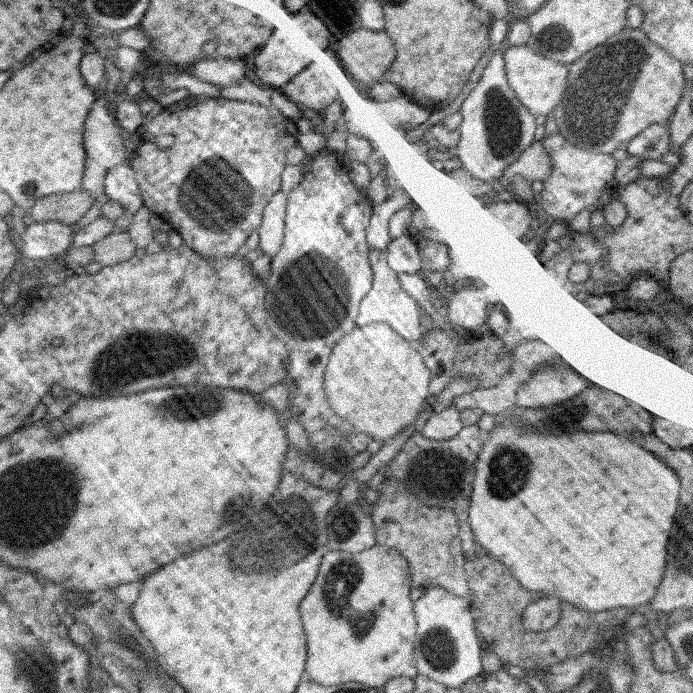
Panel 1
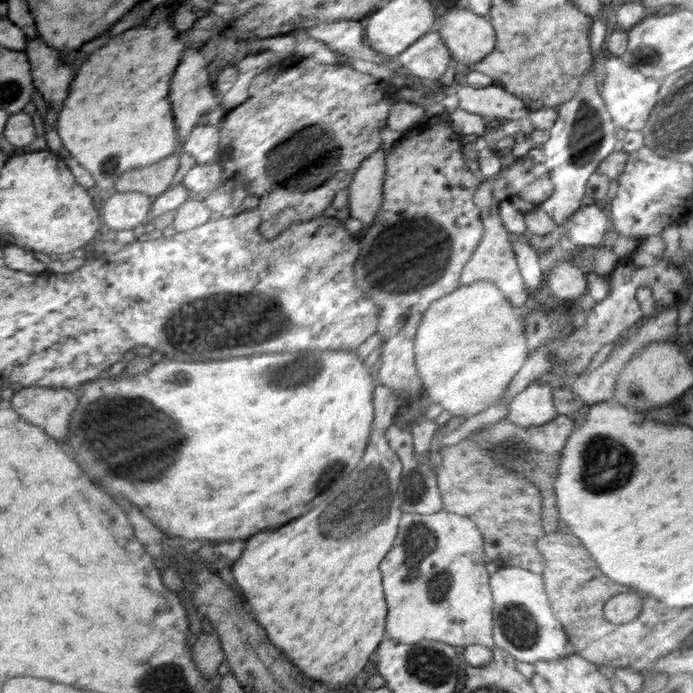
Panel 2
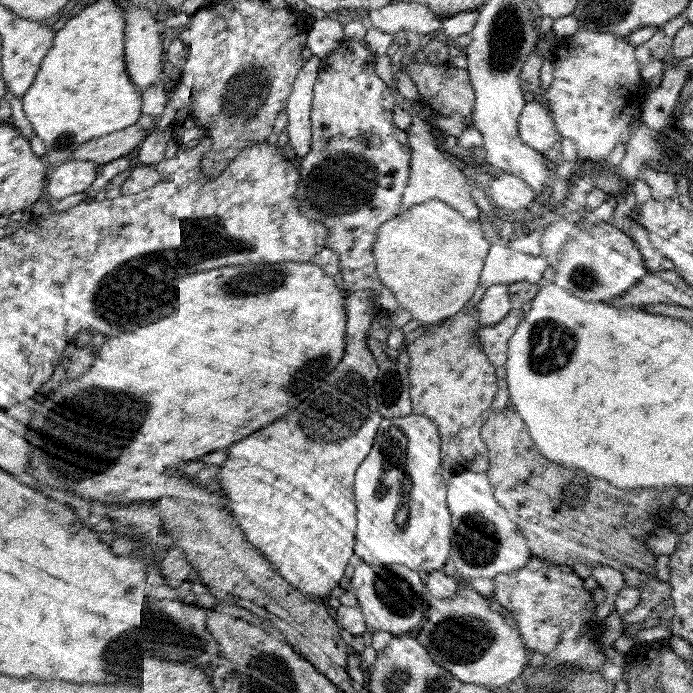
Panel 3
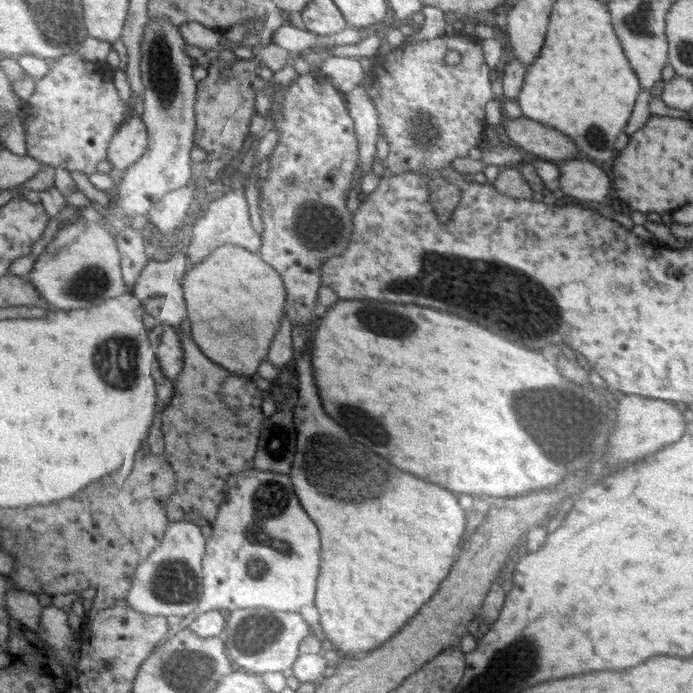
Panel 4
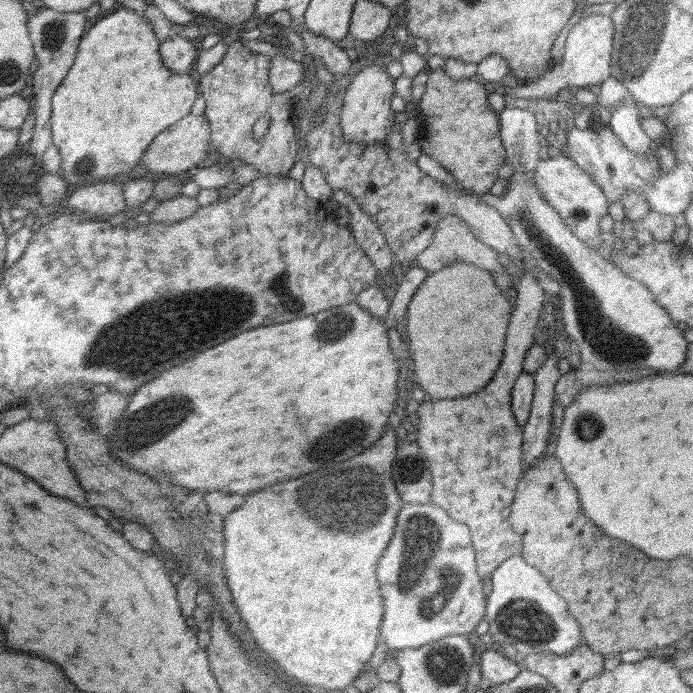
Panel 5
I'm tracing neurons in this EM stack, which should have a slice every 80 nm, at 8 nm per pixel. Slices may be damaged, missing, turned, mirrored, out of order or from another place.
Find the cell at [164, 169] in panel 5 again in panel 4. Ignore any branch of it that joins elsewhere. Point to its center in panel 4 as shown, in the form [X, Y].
[547, 144]

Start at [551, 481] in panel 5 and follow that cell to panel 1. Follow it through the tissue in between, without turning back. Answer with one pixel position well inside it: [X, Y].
[497, 598]

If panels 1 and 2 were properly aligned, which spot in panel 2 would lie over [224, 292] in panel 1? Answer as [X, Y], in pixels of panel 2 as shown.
[303, 257]

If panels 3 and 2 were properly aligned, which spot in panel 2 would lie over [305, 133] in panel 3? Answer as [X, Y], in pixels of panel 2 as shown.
[372, 202]

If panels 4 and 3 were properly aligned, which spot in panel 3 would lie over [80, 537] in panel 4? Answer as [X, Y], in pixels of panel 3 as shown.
[587, 519]

